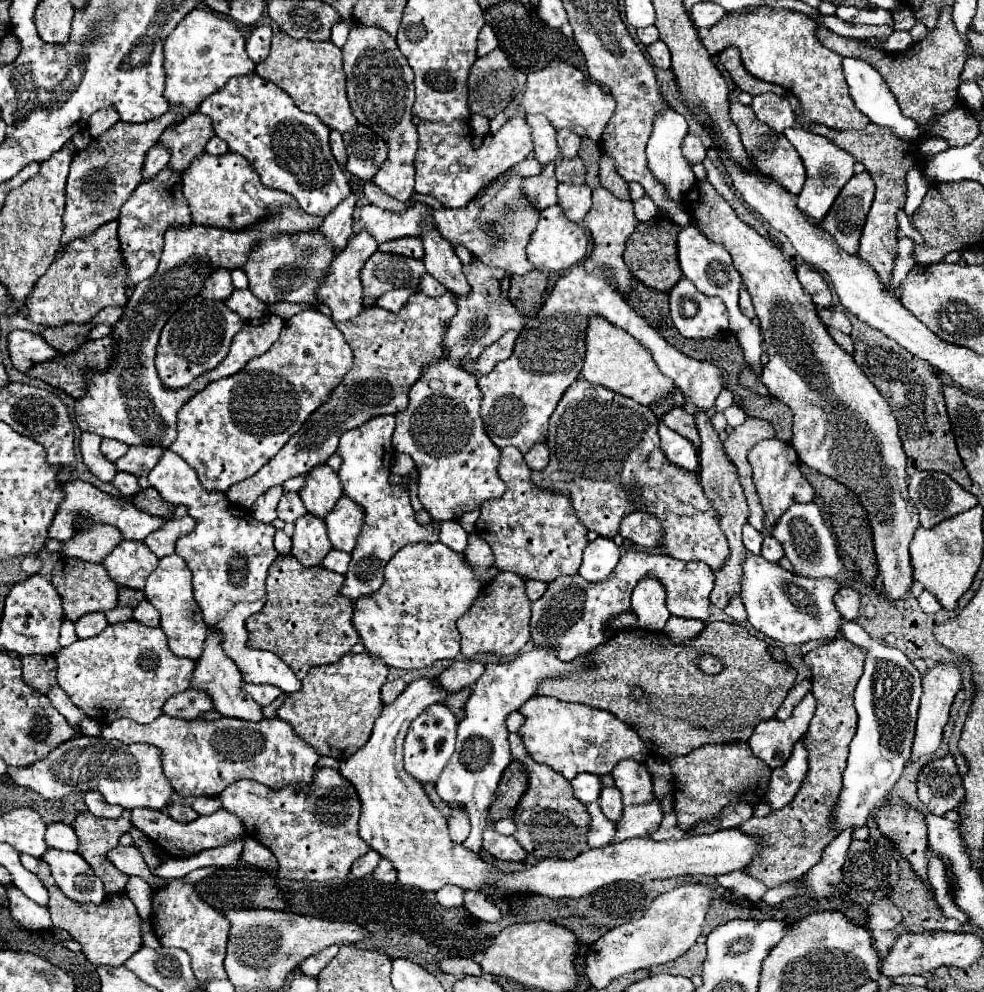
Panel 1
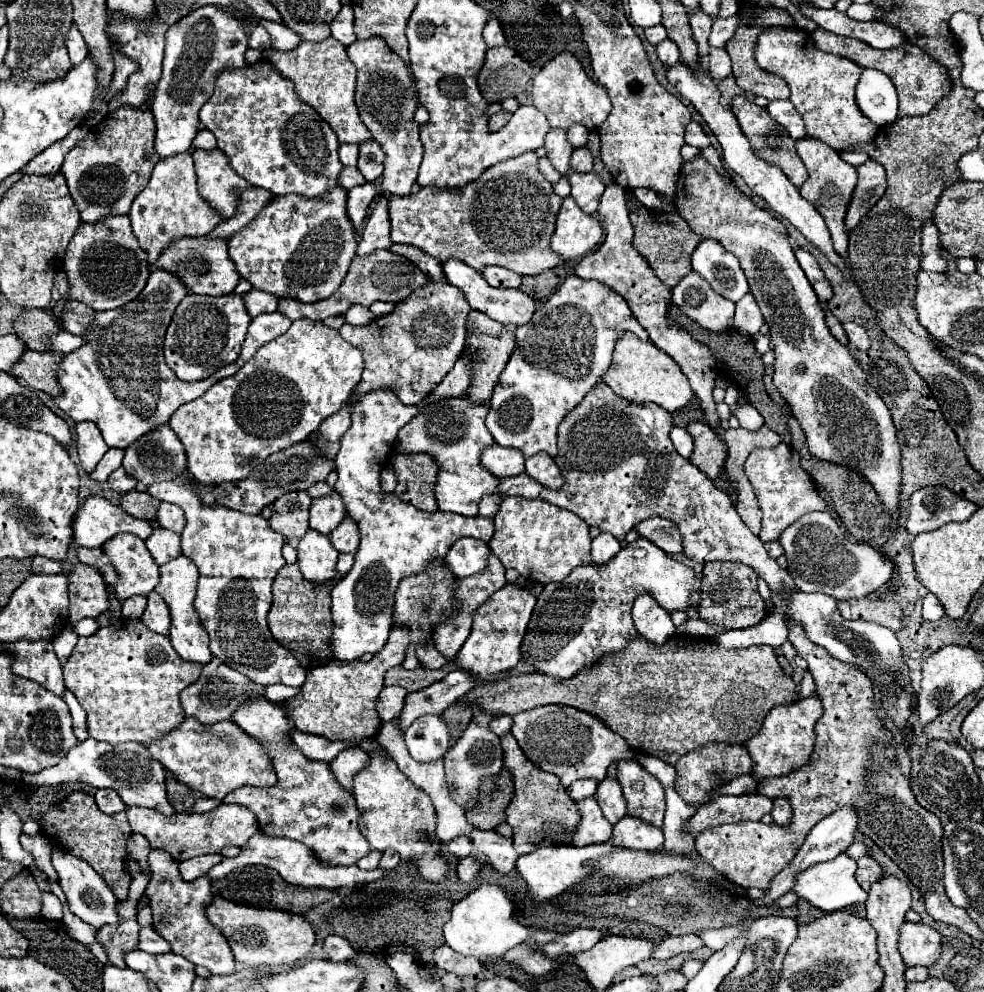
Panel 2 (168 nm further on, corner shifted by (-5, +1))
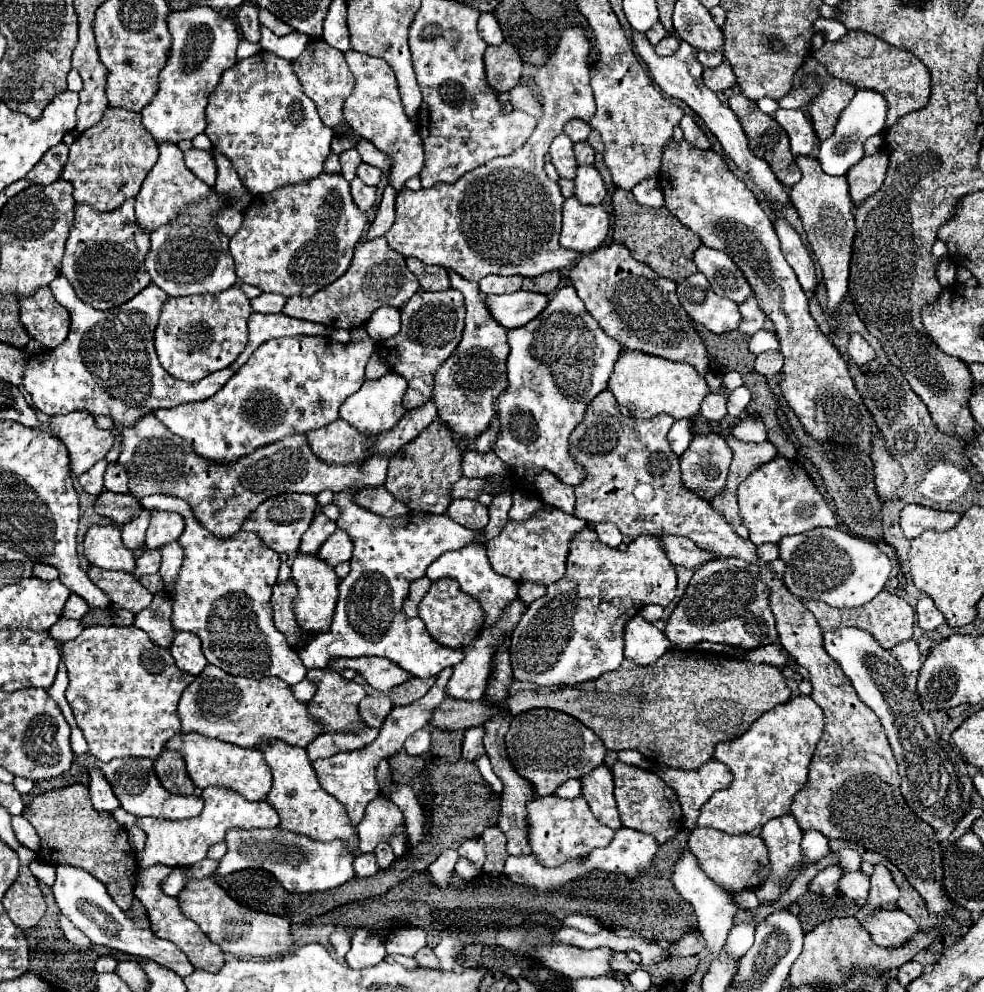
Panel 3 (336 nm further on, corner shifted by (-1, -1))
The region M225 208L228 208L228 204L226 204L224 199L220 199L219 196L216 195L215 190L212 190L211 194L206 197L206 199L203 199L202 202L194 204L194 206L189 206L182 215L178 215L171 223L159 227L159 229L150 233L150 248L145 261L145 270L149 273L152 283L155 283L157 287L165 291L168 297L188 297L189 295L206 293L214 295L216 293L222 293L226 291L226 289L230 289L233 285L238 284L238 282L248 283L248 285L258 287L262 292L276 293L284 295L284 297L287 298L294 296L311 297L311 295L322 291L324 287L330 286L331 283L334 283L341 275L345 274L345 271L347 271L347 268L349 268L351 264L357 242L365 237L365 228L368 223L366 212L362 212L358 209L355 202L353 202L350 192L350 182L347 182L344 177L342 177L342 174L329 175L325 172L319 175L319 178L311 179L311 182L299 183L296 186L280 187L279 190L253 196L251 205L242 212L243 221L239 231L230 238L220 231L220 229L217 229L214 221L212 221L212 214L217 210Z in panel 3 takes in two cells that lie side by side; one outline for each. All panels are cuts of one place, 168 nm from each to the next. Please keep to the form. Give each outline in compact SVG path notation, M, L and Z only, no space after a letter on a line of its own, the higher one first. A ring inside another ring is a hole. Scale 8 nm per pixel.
M325 172L319 178L311 179L311 182L280 187L279 190L253 196L251 205L242 214L242 225L228 243L238 282L287 298L311 297L344 275L351 264L357 242L365 237L368 223L366 212L358 209L353 202L350 182L342 174L329 175Z
M212 190L202 202L189 206L171 223L150 233L145 270L149 273L152 283L165 291L168 297L188 297L206 293L214 295L238 284L234 260L228 247L230 238L217 229L212 221L212 214L225 208L228 208L228 204Z

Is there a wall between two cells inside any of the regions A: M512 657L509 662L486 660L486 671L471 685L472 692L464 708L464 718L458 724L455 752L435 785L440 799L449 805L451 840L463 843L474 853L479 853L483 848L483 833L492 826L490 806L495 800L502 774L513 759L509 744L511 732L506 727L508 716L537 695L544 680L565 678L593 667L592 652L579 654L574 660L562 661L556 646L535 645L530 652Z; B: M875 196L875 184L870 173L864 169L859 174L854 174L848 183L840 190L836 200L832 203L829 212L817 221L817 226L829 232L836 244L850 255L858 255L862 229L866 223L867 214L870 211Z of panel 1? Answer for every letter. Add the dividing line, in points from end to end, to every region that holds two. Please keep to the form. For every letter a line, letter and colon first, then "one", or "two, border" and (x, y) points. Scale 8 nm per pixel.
A: two, border (449, 805), (460, 807), (469, 818), (470, 829), (463, 842)
B: one

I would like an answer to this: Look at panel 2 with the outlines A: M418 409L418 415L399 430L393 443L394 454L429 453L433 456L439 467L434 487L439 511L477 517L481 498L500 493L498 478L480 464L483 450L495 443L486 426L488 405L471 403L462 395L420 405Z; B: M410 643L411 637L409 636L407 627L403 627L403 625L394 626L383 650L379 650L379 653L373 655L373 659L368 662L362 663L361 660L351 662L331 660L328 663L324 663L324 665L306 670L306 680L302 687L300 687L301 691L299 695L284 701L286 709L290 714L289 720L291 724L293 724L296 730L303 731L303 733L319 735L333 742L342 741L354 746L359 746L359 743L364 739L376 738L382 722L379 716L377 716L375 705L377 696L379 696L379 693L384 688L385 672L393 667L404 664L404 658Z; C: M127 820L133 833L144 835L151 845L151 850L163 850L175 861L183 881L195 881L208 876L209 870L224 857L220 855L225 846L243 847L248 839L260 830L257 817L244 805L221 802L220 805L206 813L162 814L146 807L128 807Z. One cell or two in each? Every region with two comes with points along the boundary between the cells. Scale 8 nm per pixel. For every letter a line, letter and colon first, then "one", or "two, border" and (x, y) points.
A: one
B: one
C: two, border (219, 853), (201, 854), (178, 862)

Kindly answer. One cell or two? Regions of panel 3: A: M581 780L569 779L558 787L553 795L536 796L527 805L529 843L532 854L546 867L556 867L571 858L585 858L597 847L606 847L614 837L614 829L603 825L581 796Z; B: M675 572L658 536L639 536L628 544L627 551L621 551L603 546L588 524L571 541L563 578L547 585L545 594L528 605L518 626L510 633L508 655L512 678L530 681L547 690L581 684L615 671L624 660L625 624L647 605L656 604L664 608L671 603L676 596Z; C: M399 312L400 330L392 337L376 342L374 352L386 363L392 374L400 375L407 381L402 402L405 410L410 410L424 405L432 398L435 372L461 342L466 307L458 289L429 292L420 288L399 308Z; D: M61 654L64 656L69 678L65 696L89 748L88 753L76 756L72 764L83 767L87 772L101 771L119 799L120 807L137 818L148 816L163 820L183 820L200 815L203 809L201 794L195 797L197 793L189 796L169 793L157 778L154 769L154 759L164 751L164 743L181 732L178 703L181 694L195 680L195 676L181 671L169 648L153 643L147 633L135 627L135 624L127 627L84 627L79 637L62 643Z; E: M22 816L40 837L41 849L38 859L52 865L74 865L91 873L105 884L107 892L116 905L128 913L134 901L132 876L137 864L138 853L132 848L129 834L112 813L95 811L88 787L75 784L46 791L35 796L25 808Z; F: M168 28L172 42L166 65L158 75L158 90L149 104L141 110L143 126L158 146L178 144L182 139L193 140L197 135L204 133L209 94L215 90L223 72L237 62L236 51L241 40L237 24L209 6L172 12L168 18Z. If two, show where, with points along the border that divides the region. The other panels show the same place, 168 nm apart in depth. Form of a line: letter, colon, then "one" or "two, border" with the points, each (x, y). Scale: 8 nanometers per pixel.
A: two, border (553, 794), (564, 798), (580, 796)
B: one
C: one
D: two, border (89, 752), (105, 762), (118, 756), (145, 756), (153, 760)
E: one
F: one

